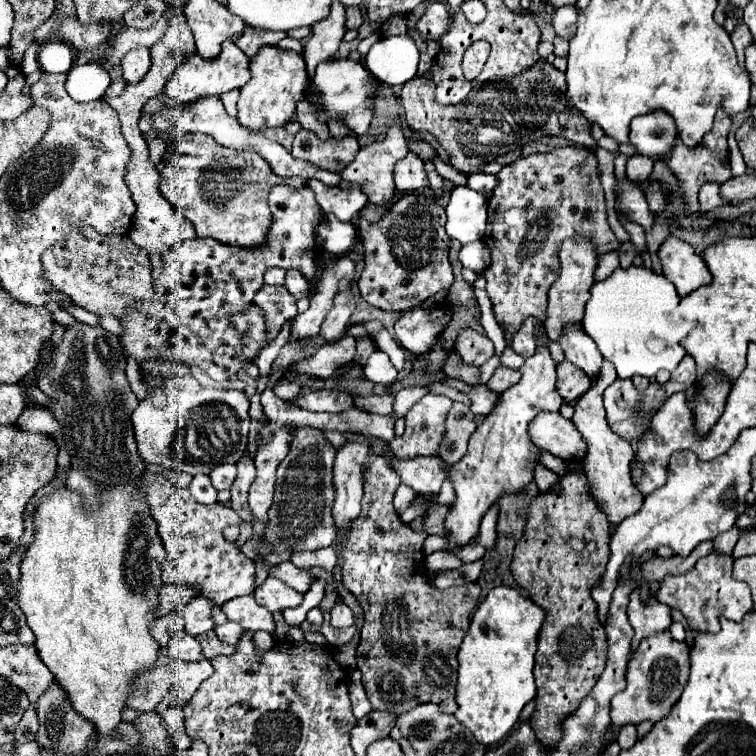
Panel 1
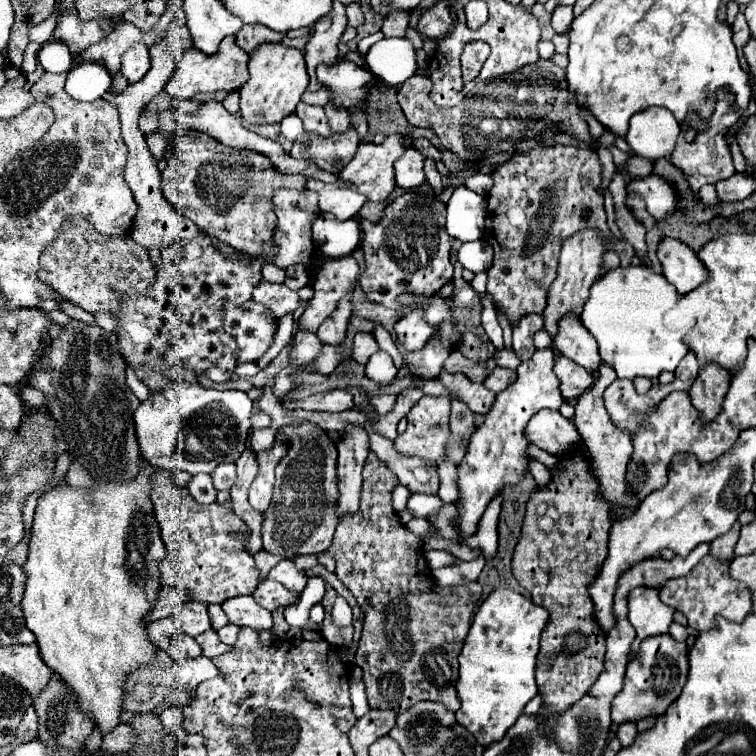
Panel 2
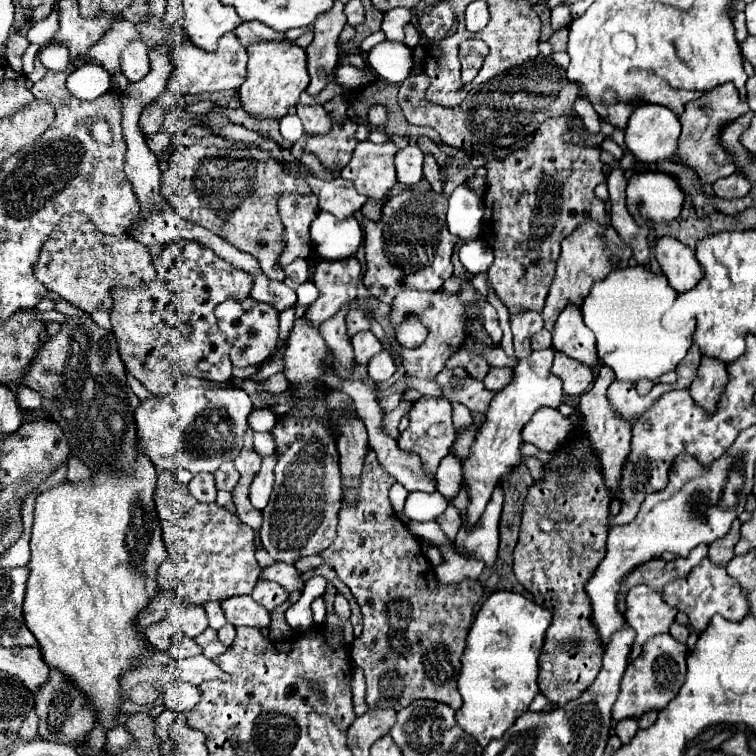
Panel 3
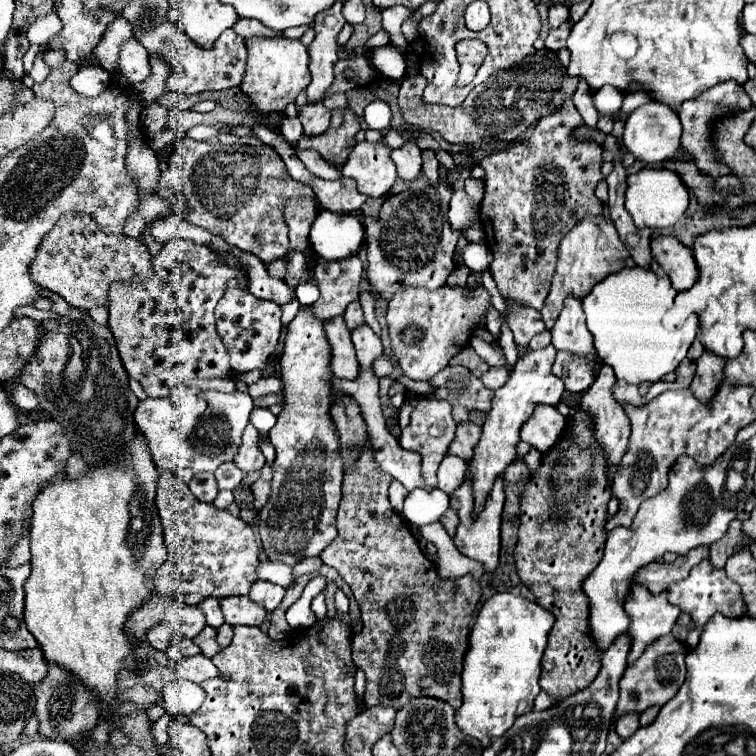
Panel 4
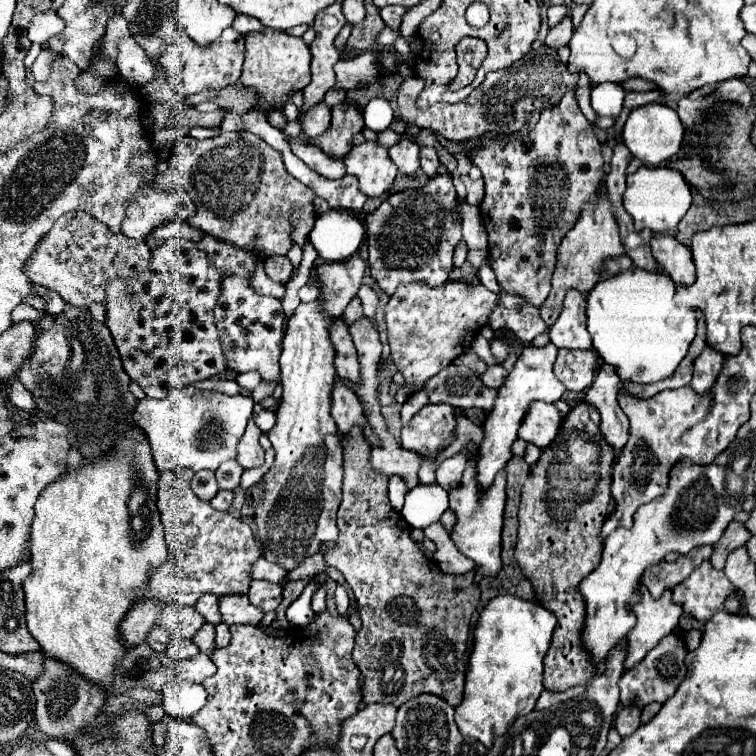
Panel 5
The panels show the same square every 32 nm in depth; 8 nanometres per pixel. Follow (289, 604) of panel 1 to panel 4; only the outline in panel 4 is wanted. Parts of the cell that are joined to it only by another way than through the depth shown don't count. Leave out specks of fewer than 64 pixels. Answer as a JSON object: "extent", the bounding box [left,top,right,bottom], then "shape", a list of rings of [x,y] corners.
{"extent":[250,580,286,612],"shape":[[[256,580],[250,590],[250,598],[256,604],[264,606],[268,612],[272,612],[284,600],[284,594],[286,594],[284,588],[280,588],[278,584],[272,584],[272,582],[264,582],[264,580]]]}

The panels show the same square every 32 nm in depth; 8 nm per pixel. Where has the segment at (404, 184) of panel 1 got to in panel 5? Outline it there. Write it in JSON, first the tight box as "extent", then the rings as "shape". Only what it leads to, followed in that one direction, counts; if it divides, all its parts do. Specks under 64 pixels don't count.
{"extent":[390,138,420,176],"shape":[[[402,138],[400,144],[390,148],[390,158],[404,176],[414,176],[420,168],[420,148],[416,142]]]}

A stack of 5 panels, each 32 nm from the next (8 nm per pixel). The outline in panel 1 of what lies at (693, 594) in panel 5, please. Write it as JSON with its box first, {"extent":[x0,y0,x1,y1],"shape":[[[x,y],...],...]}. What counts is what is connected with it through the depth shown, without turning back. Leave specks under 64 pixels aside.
{"extent":[654,552,752,632],"shape":[[[710,552],[708,556],[700,558],[690,572],[682,576],[666,576],[654,592],[656,600],[680,610],[686,616],[688,624],[698,632],[718,632],[720,616],[742,622],[744,614],[752,610],[752,596],[750,588],[732,576],[732,562],[734,558],[728,554]]]}

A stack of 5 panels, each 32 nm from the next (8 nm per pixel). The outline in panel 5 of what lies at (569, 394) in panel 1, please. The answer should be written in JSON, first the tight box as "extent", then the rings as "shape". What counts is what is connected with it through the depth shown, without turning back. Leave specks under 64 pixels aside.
{"extent":[554,350,600,392],"shape":[[[560,350],[554,362],[554,374],[572,392],[586,390],[594,382],[594,374],[600,360],[596,352],[568,352]]]}

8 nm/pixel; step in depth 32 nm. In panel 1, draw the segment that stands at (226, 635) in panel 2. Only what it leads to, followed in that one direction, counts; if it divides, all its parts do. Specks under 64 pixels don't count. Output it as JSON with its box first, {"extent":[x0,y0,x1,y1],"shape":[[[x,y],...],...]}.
{"extent":[214,622,244,644],"shape":[[[226,622],[226,624],[222,624],[222,626],[216,626],[214,632],[216,632],[216,636],[218,636],[222,642],[236,644],[238,638],[240,638],[240,634],[244,634],[244,628],[240,628],[240,626],[234,624],[234,622]]]}

